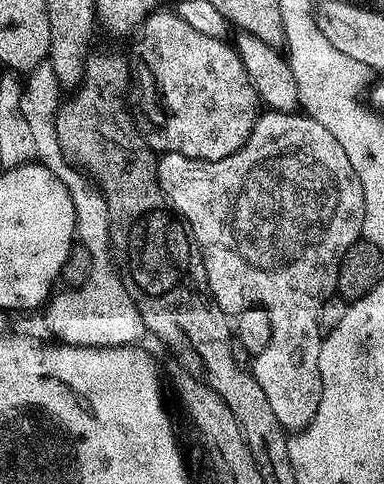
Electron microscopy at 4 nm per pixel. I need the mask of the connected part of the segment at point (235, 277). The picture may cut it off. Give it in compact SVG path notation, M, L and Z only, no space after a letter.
M265 110L257 118L250 137L242 145L242 149L238 149L238 153L230 153L230 157L222 157L218 161L195 159L186 157L182 153L164 153L159 156L156 165L156 180L160 182L163 198L168 200L172 210L184 220L196 246L200 248L200 256L204 258L206 265L208 284L221 312L225 316L236 317L240 312L250 310L251 307L261 307L268 311L273 327L272 344L251 360L250 370L258 381L258 385L262 385L262 390L266 393L266 401L270 401L270 409L274 409L274 417L278 417L278 421L286 429L304 428L314 417L314 413L318 413L316 314L320 311L320 299L324 299L324 295L334 295L338 281L338 265L342 265L342 257L346 253L346 249L350 249L350 245L354 245L362 238L364 198L362 197L362 185L355 173L352 172L350 157L346 157L342 145L338 145L338 137L334 137L334 133L329 133L325 127L318 125L318 121L309 119L303 113L291 115L290 113Z

